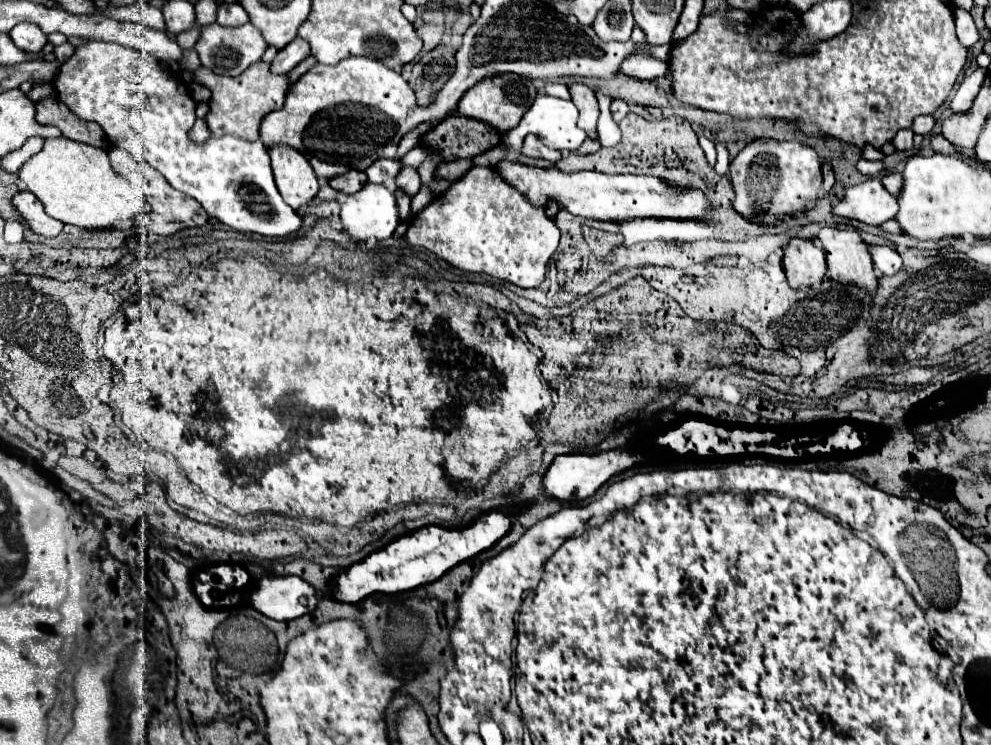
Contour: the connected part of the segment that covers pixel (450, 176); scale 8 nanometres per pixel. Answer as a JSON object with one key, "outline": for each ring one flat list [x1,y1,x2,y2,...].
{"outline":[[454,160,454,162,448,162,448,164,440,164,436,168,436,174,438,178,444,178,444,180,450,180,450,182,456,182,458,178,462,178,468,170,472,168,472,160]]}

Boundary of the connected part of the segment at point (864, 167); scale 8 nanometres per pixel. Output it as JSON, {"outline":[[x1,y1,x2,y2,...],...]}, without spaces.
{"outline":[[864,160,864,162,858,162,856,164,858,170,862,174,868,174,868,176,874,176,878,172,884,172,884,162,870,162,870,160]]}

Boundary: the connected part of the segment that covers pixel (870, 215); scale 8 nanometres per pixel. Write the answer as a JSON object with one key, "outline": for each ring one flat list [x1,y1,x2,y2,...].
{"outline":[[872,178,862,184,844,190,844,198,832,206,832,214,846,220,858,220,870,226,880,226,882,222,896,216,896,198,880,186,880,180]]}

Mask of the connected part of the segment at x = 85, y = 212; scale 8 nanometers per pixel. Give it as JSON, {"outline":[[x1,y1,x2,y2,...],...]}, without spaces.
{"outline":[[64,136,48,138,44,148,22,166,18,176,44,204,46,214,62,224,86,230,108,230,116,222,132,220,152,210,148,200,142,198,126,178,112,170,106,150,92,148]]}

